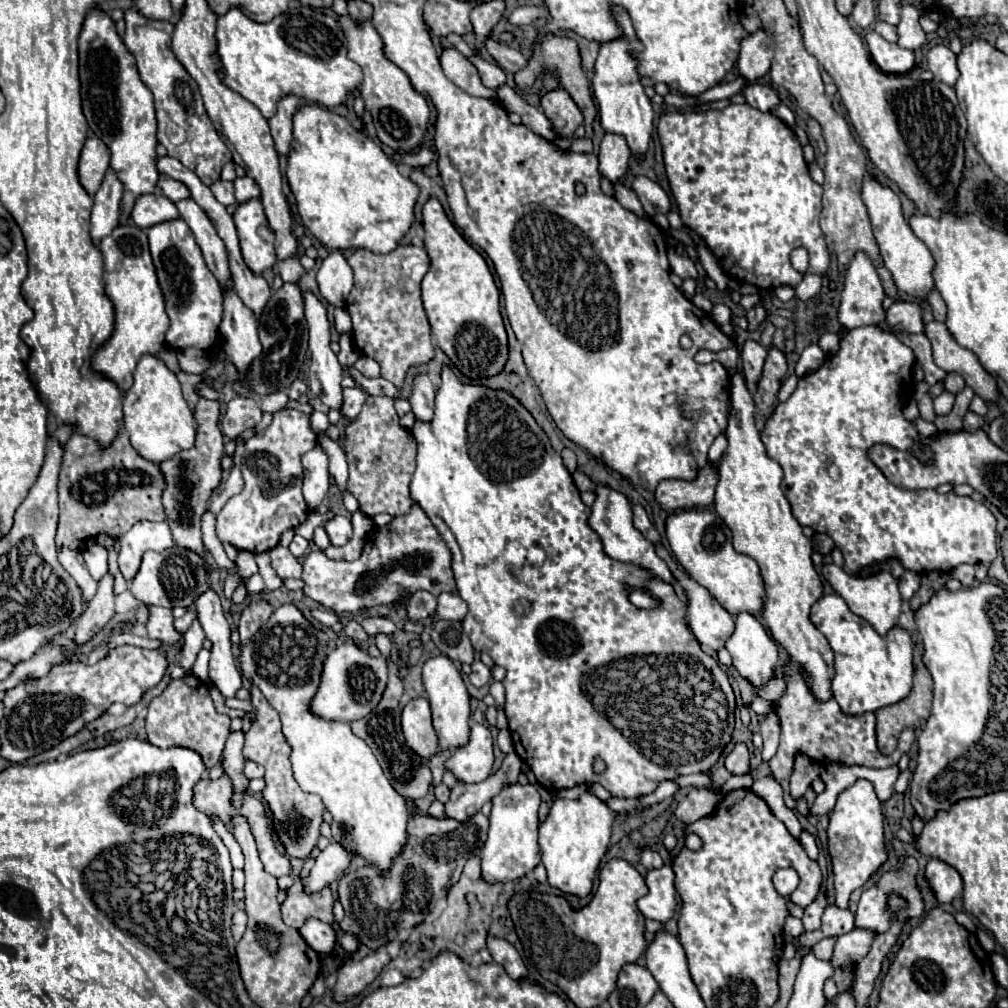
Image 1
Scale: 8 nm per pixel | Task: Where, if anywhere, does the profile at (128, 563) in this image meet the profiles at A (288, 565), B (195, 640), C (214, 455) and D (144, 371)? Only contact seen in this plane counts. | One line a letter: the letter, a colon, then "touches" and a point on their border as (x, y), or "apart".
A: apart
B: apart
C: touches (170, 532)
D: apart

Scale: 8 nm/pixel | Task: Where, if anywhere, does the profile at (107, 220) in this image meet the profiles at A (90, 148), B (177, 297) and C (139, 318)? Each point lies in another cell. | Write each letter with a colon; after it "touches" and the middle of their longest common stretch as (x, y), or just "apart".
A: touches (101, 182)
B: apart
C: touches (109, 234)

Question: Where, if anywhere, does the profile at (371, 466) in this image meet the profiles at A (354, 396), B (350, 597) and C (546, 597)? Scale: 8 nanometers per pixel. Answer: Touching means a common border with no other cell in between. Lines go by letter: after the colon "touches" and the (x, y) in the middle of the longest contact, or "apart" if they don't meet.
A: touches (360, 410)
B: touches (404, 514)
C: touches (415, 466)

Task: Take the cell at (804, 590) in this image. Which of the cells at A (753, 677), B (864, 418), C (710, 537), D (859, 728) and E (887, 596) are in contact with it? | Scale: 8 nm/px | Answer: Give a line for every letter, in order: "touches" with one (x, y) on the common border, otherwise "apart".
A: touches (768, 631)
B: touches (781, 478)
C: touches (745, 555)
D: touches (807, 684)
E: touches (821, 576)

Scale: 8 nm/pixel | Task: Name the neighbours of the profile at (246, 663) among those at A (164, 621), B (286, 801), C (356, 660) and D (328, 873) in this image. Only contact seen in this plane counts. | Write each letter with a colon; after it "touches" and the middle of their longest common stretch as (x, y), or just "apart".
A: apart
B: touches (289, 746)
C: touches (317, 691)
D: touches (344, 846)

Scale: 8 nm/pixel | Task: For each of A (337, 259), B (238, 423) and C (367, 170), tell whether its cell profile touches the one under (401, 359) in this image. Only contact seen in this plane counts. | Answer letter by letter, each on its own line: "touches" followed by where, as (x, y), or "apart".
A: touches (352, 281)
B: apart
C: touches (378, 252)

